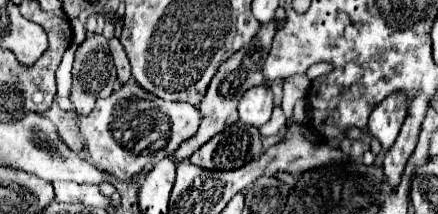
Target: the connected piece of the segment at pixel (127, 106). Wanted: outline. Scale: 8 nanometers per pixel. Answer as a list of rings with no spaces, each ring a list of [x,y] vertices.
[[[126,83],[120,87],[120,91],[114,91],[108,99],[98,99],[94,111],[88,117],[76,117],[76,127],[82,139],[86,141],[88,153],[92,161],[106,173],[112,173],[120,179],[132,179],[136,173],[142,173],[146,165],[156,165],[160,159],[172,155],[182,141],[196,135],[196,129],[200,125],[198,109],[188,103],[168,103],[158,99],[156,95],[144,91],[136,83]]]

